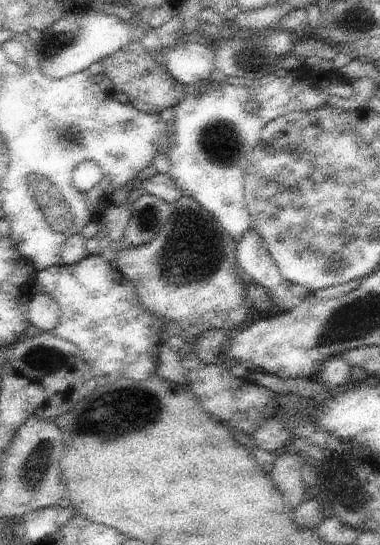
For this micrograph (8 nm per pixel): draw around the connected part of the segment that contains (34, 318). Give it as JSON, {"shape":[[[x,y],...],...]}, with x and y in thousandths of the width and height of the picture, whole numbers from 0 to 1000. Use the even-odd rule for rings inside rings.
{"shape":[[[89,536],[76,560],[74,585],[103,606],[139,607],[155,594],[161,571],[153,554],[132,539]]]}

